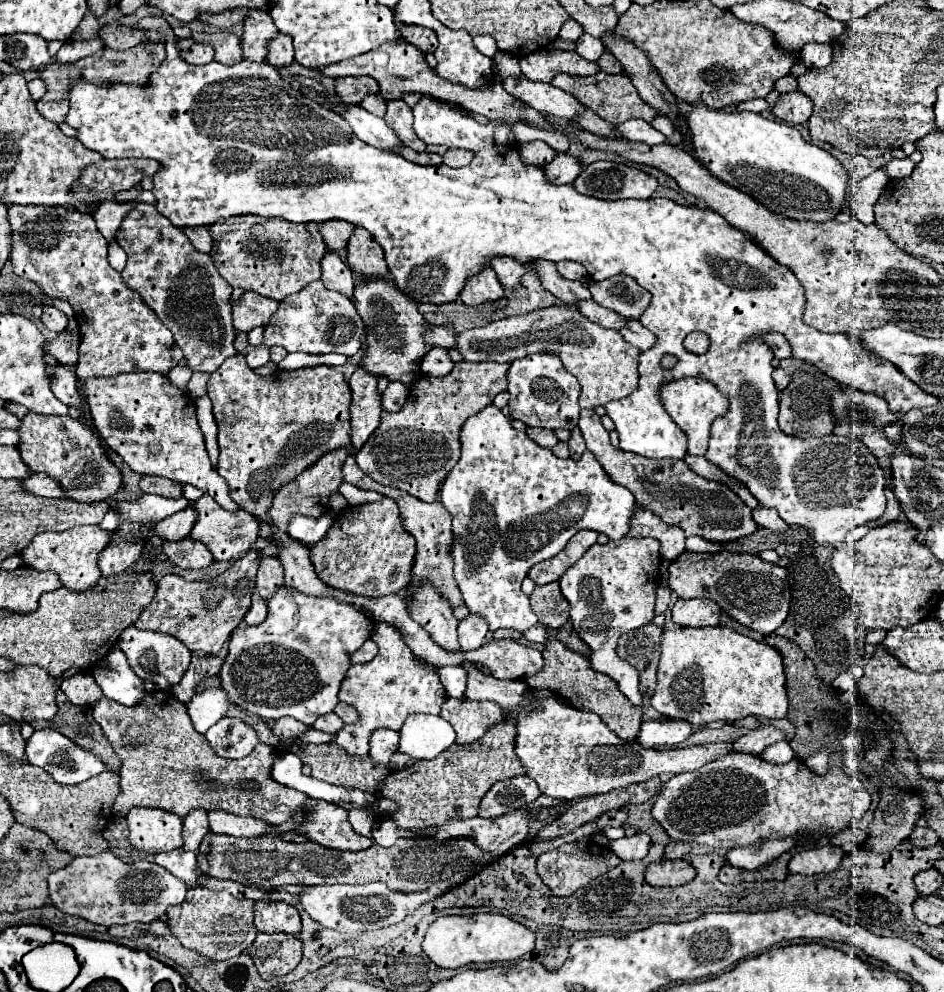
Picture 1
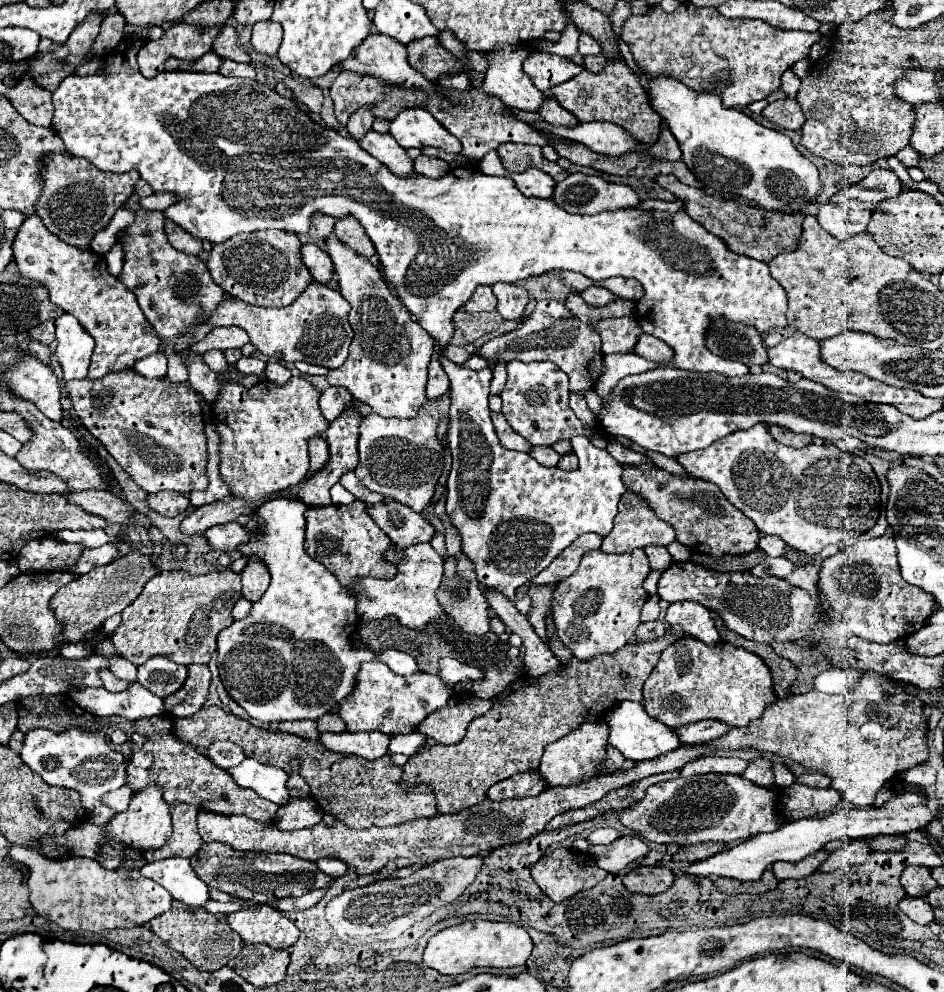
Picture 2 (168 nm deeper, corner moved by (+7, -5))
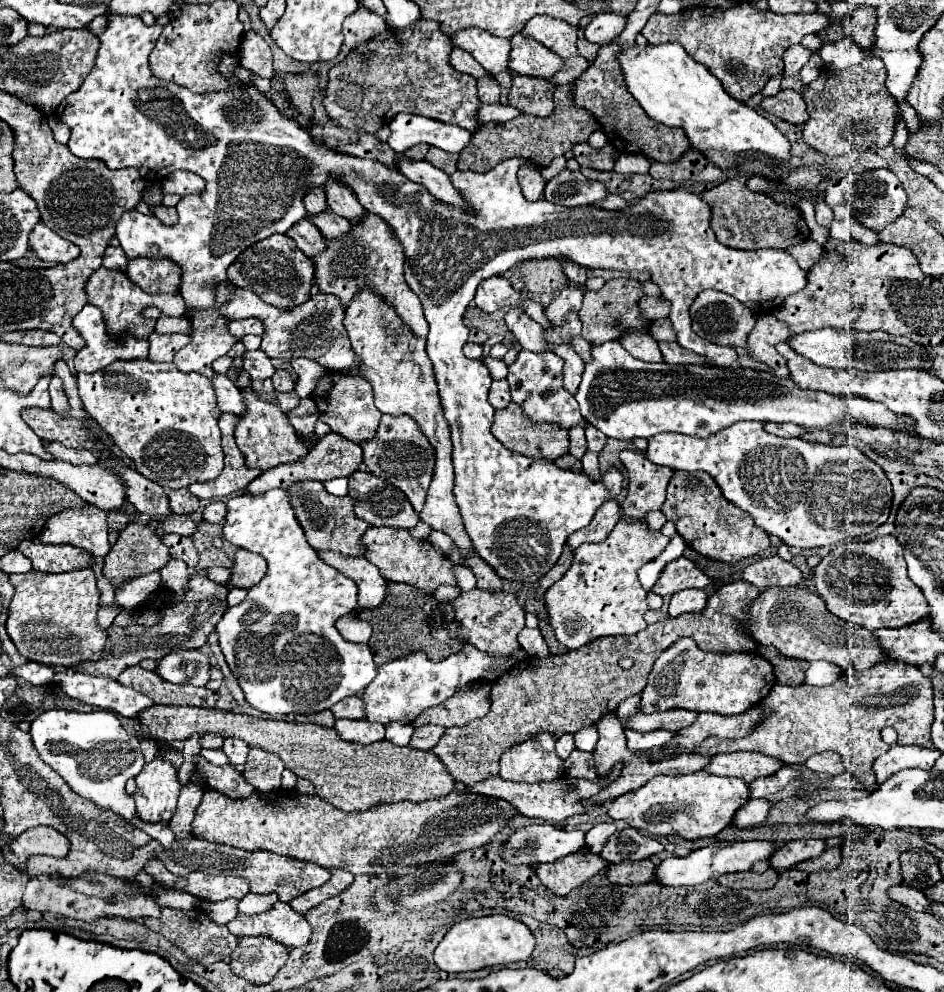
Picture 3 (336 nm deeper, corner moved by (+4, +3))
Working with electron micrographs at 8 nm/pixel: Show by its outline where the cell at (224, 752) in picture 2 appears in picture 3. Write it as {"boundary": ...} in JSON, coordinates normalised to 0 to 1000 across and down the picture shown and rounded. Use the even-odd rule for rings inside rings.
{"boundary":[[[239,744],[237,746],[237,752],[235,752],[237,760],[244,764],[244,768],[248,772],[256,772],[261,768],[261,762],[263,762],[263,750],[258,750],[258,746],[252,746],[252,744]]]}

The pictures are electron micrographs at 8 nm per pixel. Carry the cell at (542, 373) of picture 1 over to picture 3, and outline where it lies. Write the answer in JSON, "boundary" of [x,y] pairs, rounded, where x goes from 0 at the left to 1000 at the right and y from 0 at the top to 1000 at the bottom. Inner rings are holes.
{"boundary":[[[551,353],[547,365],[540,369],[538,375],[538,387],[540,387],[540,397],[542,405],[551,407],[555,419],[564,425],[583,425],[591,431],[604,433],[612,427],[621,427],[619,419],[612,415],[612,405],[608,399],[604,399],[595,391],[595,361],[587,359],[587,355],[561,355],[561,353]]]}

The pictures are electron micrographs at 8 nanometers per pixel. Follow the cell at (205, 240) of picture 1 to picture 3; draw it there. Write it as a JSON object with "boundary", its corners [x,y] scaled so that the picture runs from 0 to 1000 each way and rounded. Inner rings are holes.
{"boundary":[[[163,208],[163,218],[172,226],[176,226],[176,228],[184,228],[186,226],[186,220],[189,220],[186,210],[176,210],[176,208]]]}

